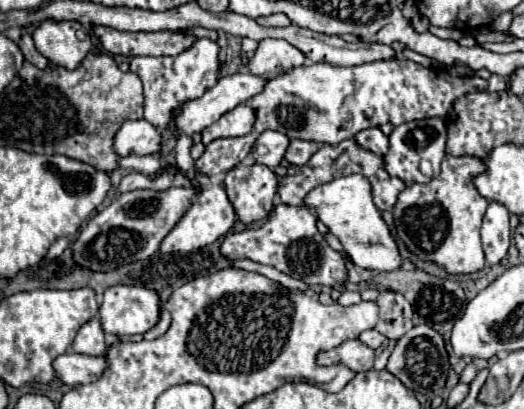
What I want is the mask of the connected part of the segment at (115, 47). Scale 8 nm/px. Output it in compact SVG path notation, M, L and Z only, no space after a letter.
M102 25L94 27L104 51L122 57L134 55L178 55L194 43L194 37L180 31L158 31L158 33L126 33L116 29L106 29Z

